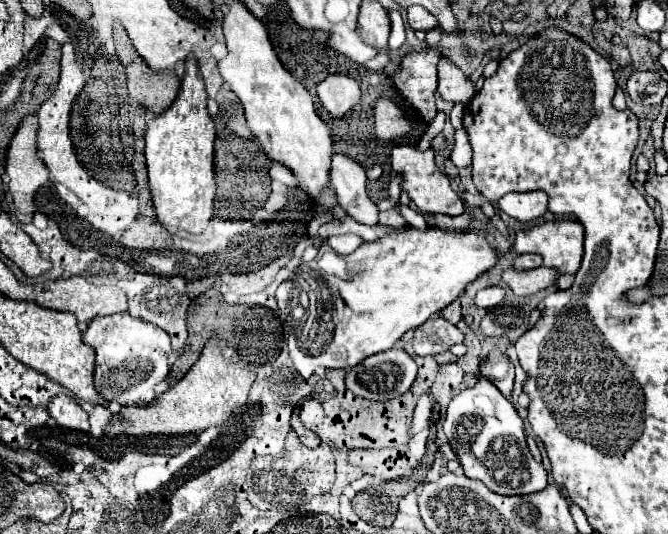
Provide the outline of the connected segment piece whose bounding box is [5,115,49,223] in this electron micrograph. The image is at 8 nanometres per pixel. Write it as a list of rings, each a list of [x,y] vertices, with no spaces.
[[[29,115],[21,121],[11,145],[9,145],[9,153],[7,153],[7,165],[5,165],[7,175],[11,177],[9,183],[9,193],[13,193],[13,205],[15,205],[15,215],[21,223],[31,223],[33,215],[27,215],[31,211],[27,211],[29,203],[33,203],[35,193],[39,191],[39,187],[43,187],[49,181],[49,169],[47,165],[37,157],[37,117]]]

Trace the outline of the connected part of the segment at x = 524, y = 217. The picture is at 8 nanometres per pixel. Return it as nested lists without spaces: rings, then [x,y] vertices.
[[[543,191],[509,193],[499,199],[499,207],[513,219],[521,223],[529,223],[533,219],[539,219],[547,211],[547,199],[549,197]]]

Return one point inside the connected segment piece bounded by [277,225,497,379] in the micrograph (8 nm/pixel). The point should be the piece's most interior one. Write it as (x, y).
(374, 295)

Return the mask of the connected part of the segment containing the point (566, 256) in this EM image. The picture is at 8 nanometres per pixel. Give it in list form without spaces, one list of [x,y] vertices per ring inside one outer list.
[[[555,219],[555,221],[545,221],[529,229],[521,229],[515,235],[513,241],[515,253],[537,253],[543,257],[545,267],[555,267],[559,273],[575,273],[581,265],[583,257],[583,225],[579,221],[569,221],[569,219]]]

